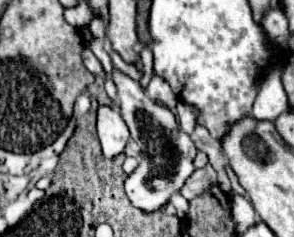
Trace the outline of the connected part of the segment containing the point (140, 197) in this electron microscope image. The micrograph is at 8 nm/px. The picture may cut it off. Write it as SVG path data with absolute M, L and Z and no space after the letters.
M114 70L114 84L118 88L122 118L130 128L132 140L140 146L140 156L142 156L140 158L142 162L126 178L126 194L130 202L142 212L156 212L164 208L176 192L180 192L184 180L188 180L188 176L192 176L192 172L196 170L194 158L198 148L194 140L180 130L172 110L154 102L138 82Z

